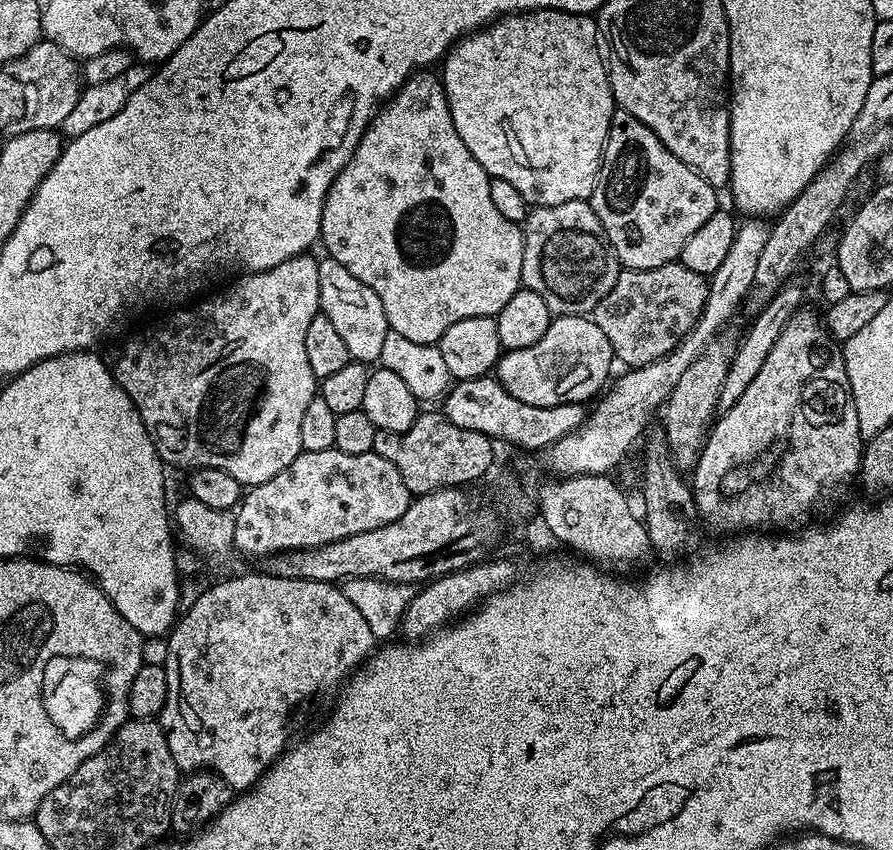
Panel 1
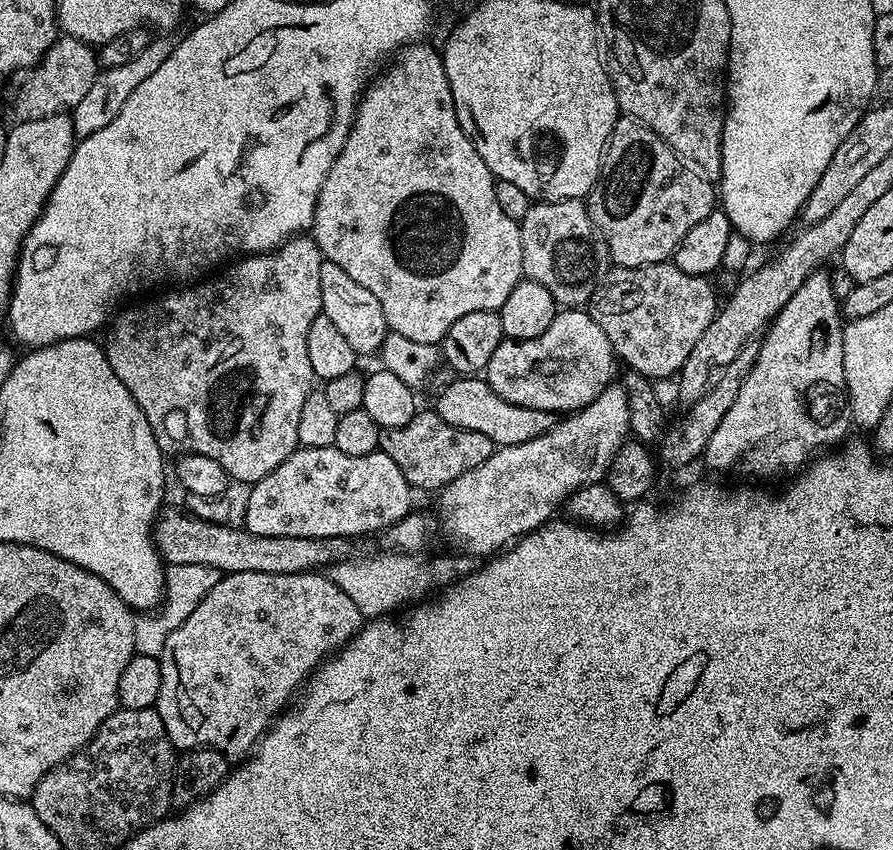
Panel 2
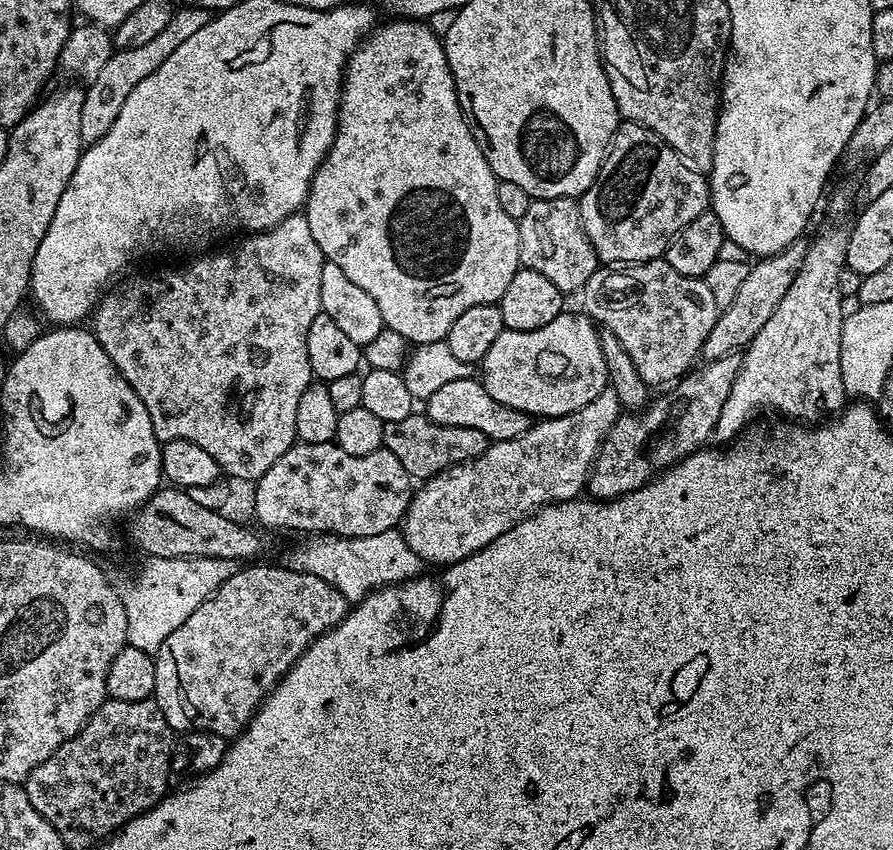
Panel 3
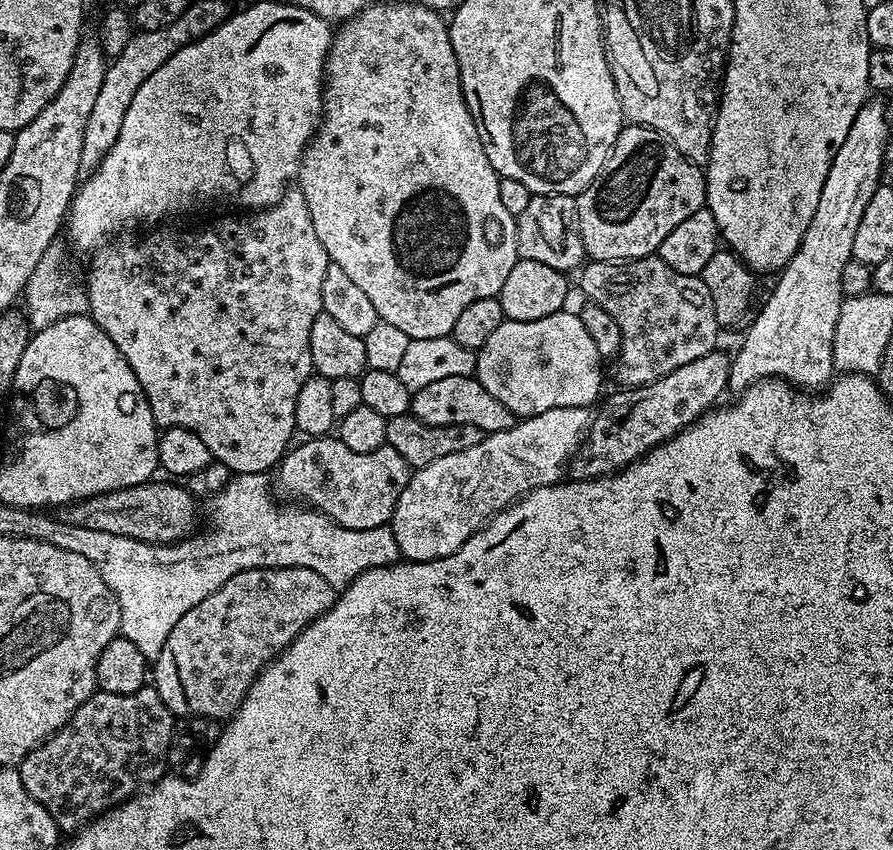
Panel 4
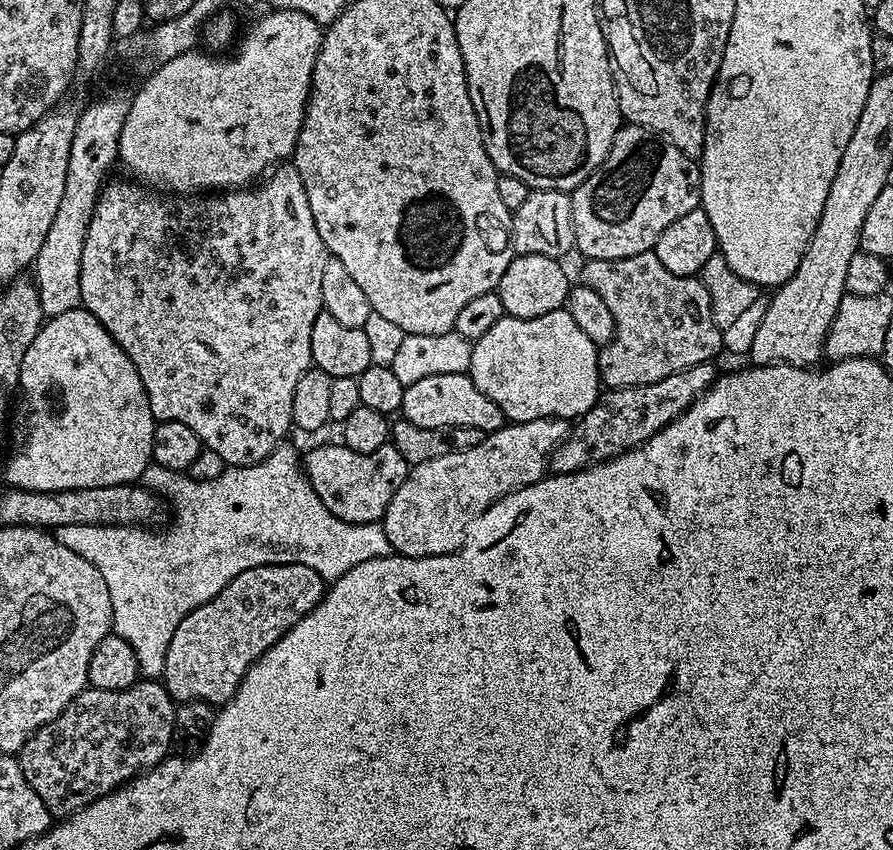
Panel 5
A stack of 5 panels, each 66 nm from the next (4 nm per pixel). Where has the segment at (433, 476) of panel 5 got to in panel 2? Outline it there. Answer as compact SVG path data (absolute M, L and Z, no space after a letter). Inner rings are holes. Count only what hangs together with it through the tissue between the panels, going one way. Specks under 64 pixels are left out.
M613 382L606 385L602 394L594 398L594 402L590 402L579 412L565 415L556 427L546 434L530 438L530 442L497 447L490 454L490 458L482 462L482 466L474 466L474 470L468 470L466 474L462 474L462 478L454 478L454 482L440 489L439 527L440 524L444 527L446 535L453 536L456 540L464 540L463 551L469 556L488 558L499 553L521 536L527 536L535 528L549 523L557 515L556 507L559 504L561 507L579 488L588 484L599 484L607 477L608 467L612 465L616 451L629 439L629 422L630 406L623 383Z

